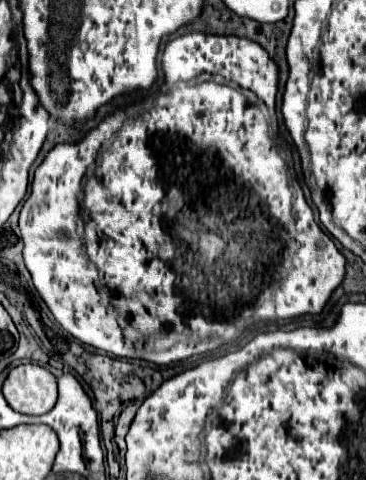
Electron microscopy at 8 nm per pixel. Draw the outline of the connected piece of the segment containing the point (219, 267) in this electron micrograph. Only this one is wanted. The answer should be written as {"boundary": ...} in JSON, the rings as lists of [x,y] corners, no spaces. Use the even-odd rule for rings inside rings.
{"boundary":[[[187,33],[183,37],[173,39],[165,47],[163,59],[165,59],[163,69],[165,69],[165,75],[167,75],[167,83],[159,88],[157,95],[153,95],[149,99],[149,105],[153,105],[153,107],[143,113],[144,101],[141,104],[141,100],[137,100],[137,116],[139,117],[136,117],[135,102],[129,102],[124,107],[112,107],[111,112],[105,115],[104,119],[98,123],[93,131],[87,133],[87,137],[81,143],[55,145],[55,149],[51,149],[47,153],[47,157],[45,157],[45,161],[37,167],[35,177],[33,177],[33,185],[31,185],[33,187],[31,197],[25,201],[25,205],[21,209],[21,217],[19,217],[21,237],[23,237],[23,243],[25,243],[25,249],[23,249],[25,265],[27,265],[29,273],[31,273],[31,277],[33,277],[33,283],[35,283],[39,295],[43,297],[43,301],[47,303],[47,307],[51,309],[51,313],[55,315],[55,319],[61,323],[61,327],[65,331],[69,331],[73,337],[77,337],[79,341],[83,341],[87,345],[93,345],[95,349],[101,349],[101,351],[105,351],[105,353],[109,353],[113,357],[126,359],[140,358],[140,360],[144,361],[147,361],[147,352],[144,350],[143,341],[131,341],[127,339],[127,334],[123,332],[123,329],[117,323],[119,317],[129,319],[131,323],[135,323],[135,327],[141,331],[143,337],[151,337],[153,333],[157,333],[163,323],[173,325],[179,331],[183,331],[187,327],[187,329],[191,329],[193,333],[199,335],[199,343],[203,343],[204,350],[206,350],[205,353],[207,353],[207,347],[217,349],[221,343],[229,343],[229,341],[237,339],[247,327],[257,322],[293,319],[299,317],[299,315],[305,315],[305,313],[319,313],[325,307],[327,299],[331,297],[331,291],[345,277],[345,257],[337,251],[335,243],[313,221],[313,211],[305,203],[305,199],[299,193],[299,189],[297,189],[297,195],[293,199],[293,211],[295,211],[293,217],[295,217],[295,229],[297,229],[295,239],[297,239],[297,243],[294,237],[287,240],[285,227],[291,221],[289,177],[287,177],[287,169],[285,169],[283,157],[275,151],[273,141],[267,135],[267,121],[265,121],[265,117],[261,113],[261,109],[264,110],[268,118],[269,128],[278,128],[276,116],[277,65],[265,53],[265,49],[261,49],[261,45],[257,45],[257,43],[249,41],[249,39],[241,39],[241,37],[221,37],[221,35]],[[134,112],[135,119],[129,119],[127,123],[124,123],[130,114]],[[99,151],[101,151],[101,165],[95,169],[95,175],[89,177],[89,189],[91,189],[91,199],[93,199],[91,201],[91,211],[85,213],[87,215],[87,219],[85,219],[85,235],[79,237],[79,233],[77,233],[77,221],[81,218],[82,211],[81,202],[79,203],[77,200],[77,193],[81,189],[87,169],[97,163]],[[185,183],[191,183],[191,193],[185,191],[185,187],[183,187]],[[251,261],[259,263],[259,267],[255,267],[255,269],[261,269],[261,273],[245,273],[245,267]]]}

